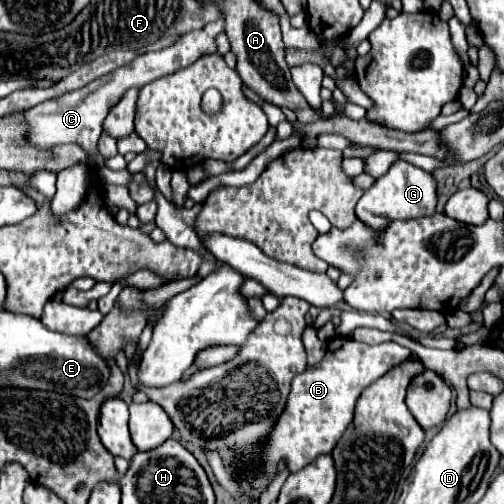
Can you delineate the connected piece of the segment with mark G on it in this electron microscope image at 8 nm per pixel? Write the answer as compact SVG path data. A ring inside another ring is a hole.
M398 160L392 164L386 176L378 178L372 188L364 192L360 202L356 204L356 218L364 222L376 238L384 234L384 228L394 220L410 220L420 216L430 216L436 210L436 182L432 174L424 172L418 166L408 164L406 160Z

